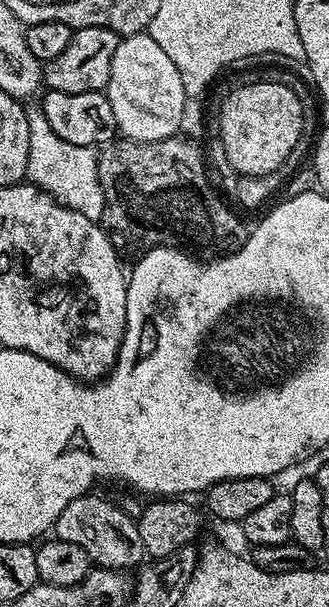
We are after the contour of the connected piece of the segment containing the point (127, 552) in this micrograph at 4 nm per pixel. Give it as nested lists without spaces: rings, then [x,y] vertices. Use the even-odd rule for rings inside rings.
[[[89,494],[74,498],[62,514],[58,514],[54,525],[55,539],[74,542],[74,546],[82,546],[86,550],[89,561],[102,568],[117,570],[135,569],[143,565],[146,553],[142,546],[142,534],[138,534],[136,520],[124,512],[119,503],[111,504],[97,494]],[[136,564],[136,565],[135,565]]]

